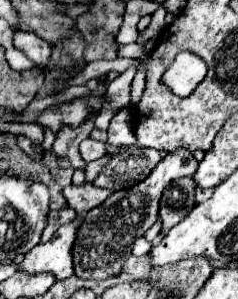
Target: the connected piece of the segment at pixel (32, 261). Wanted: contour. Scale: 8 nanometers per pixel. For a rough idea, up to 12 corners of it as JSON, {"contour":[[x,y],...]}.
{"contour":[[85,215],[61,225],[49,243],[25,255],[19,269],[75,275],[73,245]]}

